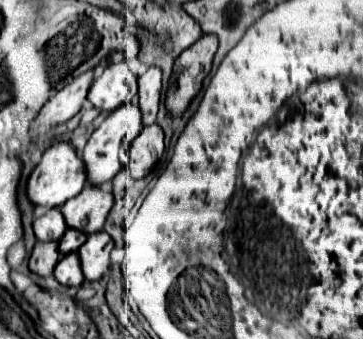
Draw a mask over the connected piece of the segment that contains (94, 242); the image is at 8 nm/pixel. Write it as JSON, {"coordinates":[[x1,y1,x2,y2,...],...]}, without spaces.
{"coordinates":[[107,232,87,236,87,242,77,250,81,260,81,270,87,282,97,282,105,276,105,272,111,268,111,258,109,258,111,250,113,250,113,240]]}

